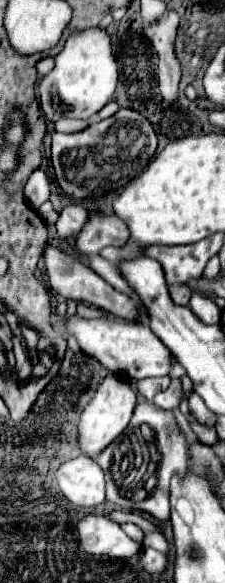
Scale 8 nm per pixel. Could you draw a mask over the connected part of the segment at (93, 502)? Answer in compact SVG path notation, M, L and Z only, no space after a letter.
M84 454L62 462L56 470L56 480L64 498L68 498L74 506L94 508L106 500L104 472Z

